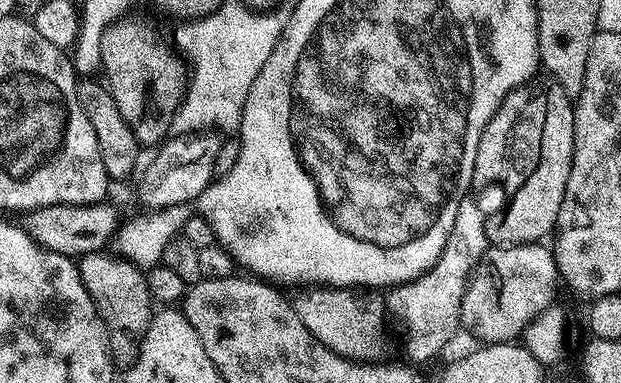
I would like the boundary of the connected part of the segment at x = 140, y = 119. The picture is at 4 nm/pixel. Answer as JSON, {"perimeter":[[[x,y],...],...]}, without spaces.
{"perimeter":[[[122,18],[114,21],[103,34],[100,71],[105,72],[104,83],[115,98],[115,106],[119,106],[119,114],[123,114],[127,126],[131,126],[138,145],[153,144],[152,146],[157,146],[170,135],[171,122],[175,118],[179,106],[185,100],[185,90],[189,87],[190,73],[187,71],[186,61],[172,47],[169,49],[147,25],[129,19]]]}

